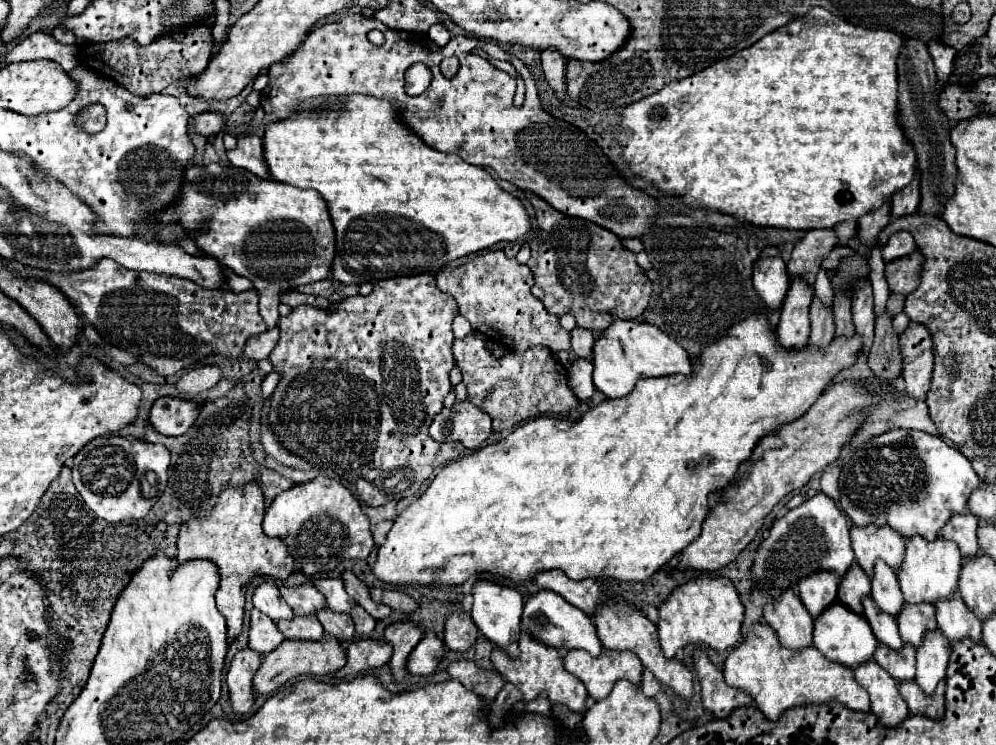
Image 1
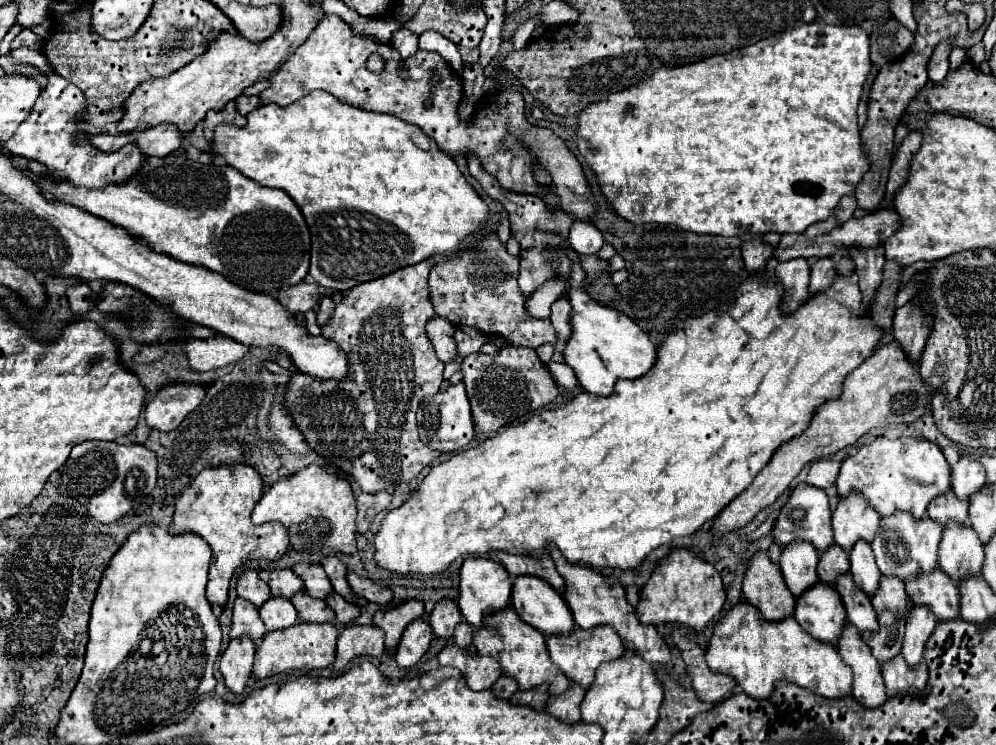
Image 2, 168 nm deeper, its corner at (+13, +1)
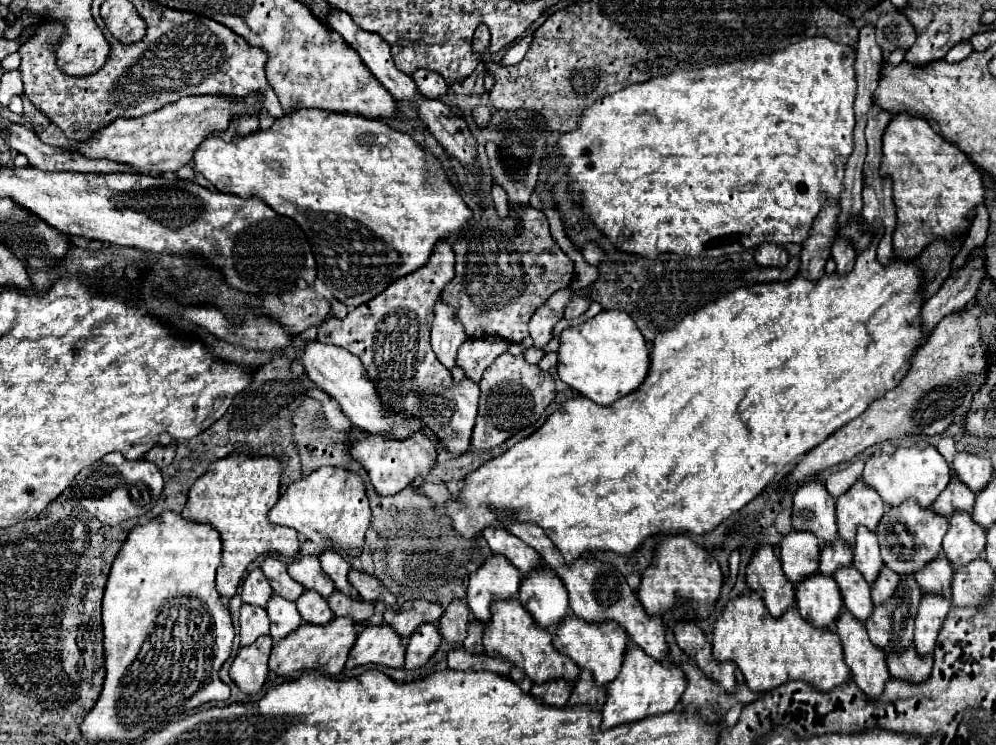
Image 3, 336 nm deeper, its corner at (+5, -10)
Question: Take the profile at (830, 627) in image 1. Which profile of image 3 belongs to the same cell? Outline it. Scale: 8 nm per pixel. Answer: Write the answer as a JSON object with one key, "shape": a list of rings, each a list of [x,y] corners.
{"shape":[[[821,573],[801,581],[795,589],[795,597],[801,617],[817,629],[833,627],[843,611],[841,591],[837,589],[835,579]]]}

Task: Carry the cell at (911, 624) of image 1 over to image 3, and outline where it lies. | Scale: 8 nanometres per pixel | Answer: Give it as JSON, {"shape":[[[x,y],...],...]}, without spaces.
{"shape":[[[883,567],[877,581],[871,585],[871,597],[873,597],[873,605],[883,605],[885,601],[889,601],[889,597],[893,597],[893,593],[897,591],[899,585],[899,575],[893,573],[891,569]]]}

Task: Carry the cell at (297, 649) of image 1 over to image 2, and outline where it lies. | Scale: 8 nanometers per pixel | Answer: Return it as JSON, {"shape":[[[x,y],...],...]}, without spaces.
{"shape":[[[299,622],[291,628],[267,632],[261,644],[255,652],[255,666],[253,674],[257,678],[269,678],[273,674],[285,672],[285,670],[313,670],[313,668],[325,668],[335,660],[335,642],[337,642],[337,626],[333,622],[323,624],[309,624]]]}

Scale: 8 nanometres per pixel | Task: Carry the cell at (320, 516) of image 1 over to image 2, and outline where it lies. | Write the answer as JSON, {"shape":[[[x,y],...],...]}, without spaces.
{"shape":[[[311,464],[301,472],[277,480],[265,490],[253,510],[253,522],[265,524],[277,520],[287,526],[291,546],[303,556],[319,562],[327,554],[355,554],[355,518],[357,504],[351,484],[345,476],[327,472],[325,468]]]}

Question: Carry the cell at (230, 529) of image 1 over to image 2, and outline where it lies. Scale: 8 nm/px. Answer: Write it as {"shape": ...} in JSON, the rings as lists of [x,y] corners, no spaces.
{"shape":[[[227,464],[227,466],[209,466],[201,470],[191,484],[177,496],[175,514],[173,514],[173,532],[195,532],[207,540],[213,550],[209,566],[209,584],[207,600],[215,606],[225,606],[227,590],[235,568],[251,558],[277,560],[289,550],[289,534],[281,522],[269,522],[255,526],[251,522],[251,512],[255,502],[263,494],[261,474],[247,464]]]}

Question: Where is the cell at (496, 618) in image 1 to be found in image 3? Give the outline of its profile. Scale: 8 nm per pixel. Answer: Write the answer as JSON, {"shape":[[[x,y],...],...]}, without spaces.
{"shape":[[[505,557],[487,559],[473,575],[467,585],[467,605],[477,621],[489,623],[491,603],[513,599],[521,585],[521,573],[505,561]]]}

